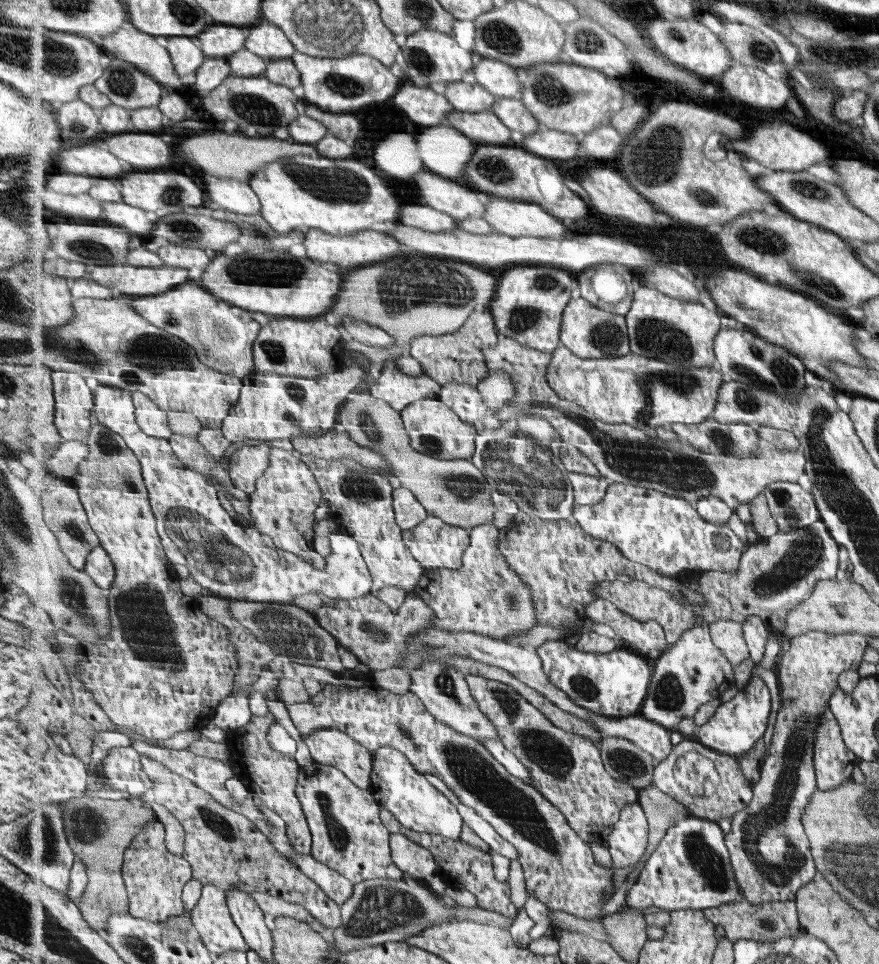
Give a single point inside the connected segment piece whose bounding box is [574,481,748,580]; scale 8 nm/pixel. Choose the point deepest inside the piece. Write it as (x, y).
(666, 533)

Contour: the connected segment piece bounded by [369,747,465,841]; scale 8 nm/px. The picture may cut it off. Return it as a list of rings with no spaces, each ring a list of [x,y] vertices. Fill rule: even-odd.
[[[379,748],[373,756],[372,786],[369,790],[382,807],[387,808],[403,826],[429,834],[439,834],[459,841],[463,832],[464,818],[457,806],[445,796],[425,774],[417,772],[411,760],[397,748]]]

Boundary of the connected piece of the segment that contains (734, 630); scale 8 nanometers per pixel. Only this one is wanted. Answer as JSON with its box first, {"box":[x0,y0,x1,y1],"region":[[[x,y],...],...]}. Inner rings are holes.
{"box":[711,620,751,666],"region":[[[717,620],[711,623],[711,631],[716,645],[735,666],[751,656],[742,622]]]}

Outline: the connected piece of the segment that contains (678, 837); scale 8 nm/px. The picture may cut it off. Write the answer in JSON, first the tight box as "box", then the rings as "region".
{"box":[621,816,742,914],"region":[[[689,816],[681,818],[667,831],[621,904],[642,914],[661,909],[704,910],[741,902],[742,896],[725,846],[724,830],[716,821]]]}

